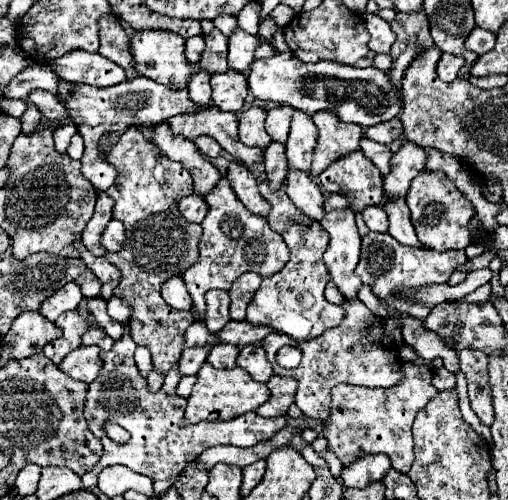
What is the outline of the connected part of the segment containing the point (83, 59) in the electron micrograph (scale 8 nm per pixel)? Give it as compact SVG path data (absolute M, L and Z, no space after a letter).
M80 50L52 60L50 66L66 82L84 82L98 88L114 86L126 80L126 72L118 64L100 54L88 54Z

